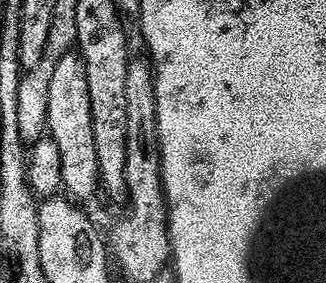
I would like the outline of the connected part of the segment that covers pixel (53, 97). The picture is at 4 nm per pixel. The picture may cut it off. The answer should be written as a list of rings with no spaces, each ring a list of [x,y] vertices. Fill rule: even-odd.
[[[72,50],[56,58],[52,65],[48,72],[47,131],[58,146],[63,191],[73,201],[85,202],[98,192],[100,182],[98,150],[94,150],[94,126],[90,118],[90,92],[86,90],[86,68],[82,58]]]

